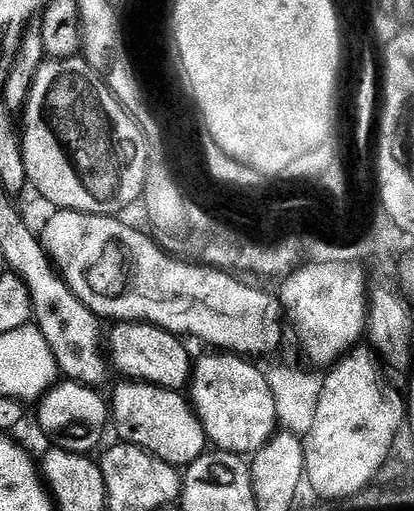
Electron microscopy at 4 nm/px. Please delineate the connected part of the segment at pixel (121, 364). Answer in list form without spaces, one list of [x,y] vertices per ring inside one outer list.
[[[119,322],[115,327],[118,328],[108,335],[108,355],[113,366],[118,366],[126,374],[123,376],[127,380],[154,383],[169,391],[182,391],[191,382],[192,358],[179,336],[152,323]]]

